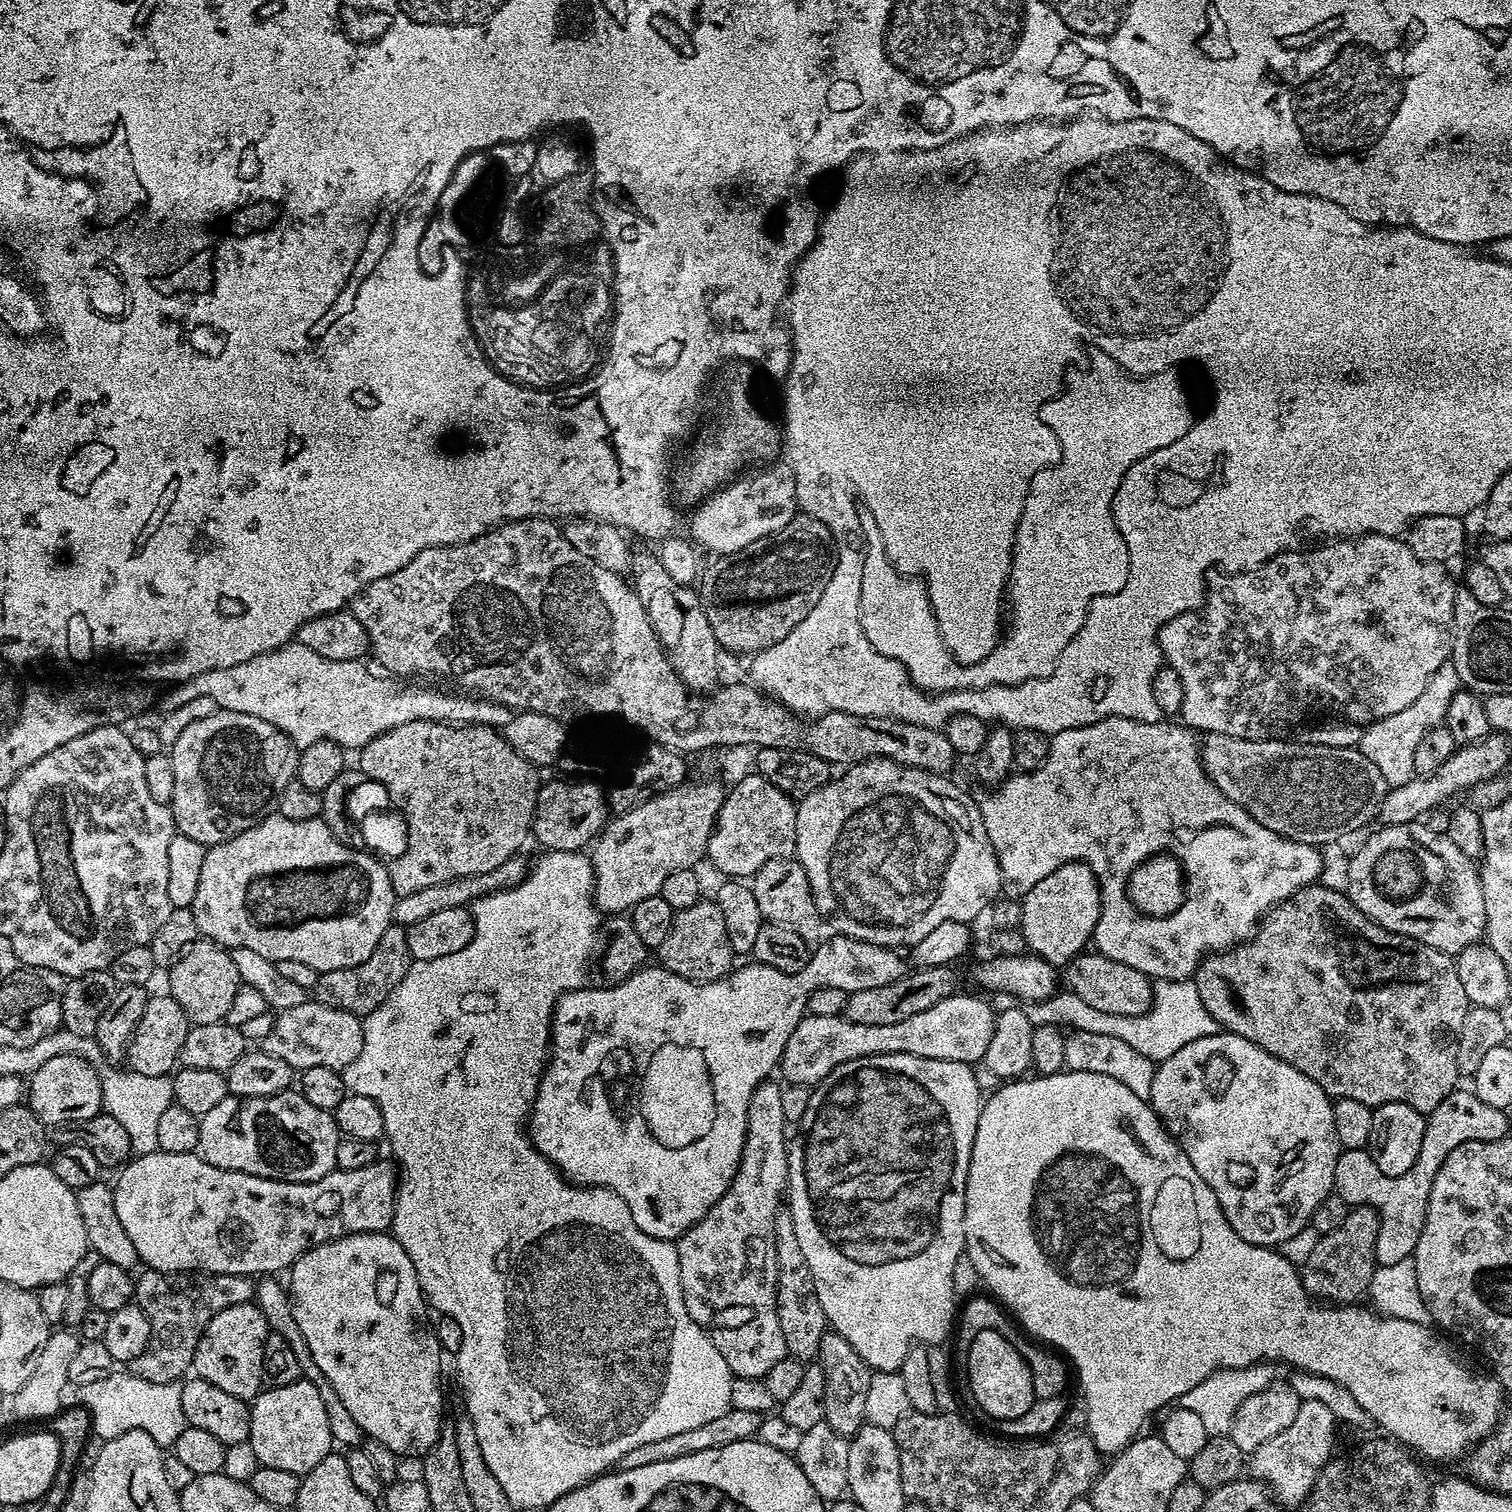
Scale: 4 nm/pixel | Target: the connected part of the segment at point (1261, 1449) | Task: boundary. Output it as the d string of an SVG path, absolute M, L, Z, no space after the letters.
M1301 1400L1298 1414L1294 1414L1294 1422L1290 1422L1290 1426L1282 1430L1282 1434L1274 1434L1270 1442L1262 1442L1262 1446L1258 1446L1258 1450L1251 1453L1251 1475L1272 1493L1272 1499L1281 1509L1299 1509L1308 1499L1318 1474L1333 1459L1332 1447L1336 1444L1336 1428L1337 1418L1325 1403Z

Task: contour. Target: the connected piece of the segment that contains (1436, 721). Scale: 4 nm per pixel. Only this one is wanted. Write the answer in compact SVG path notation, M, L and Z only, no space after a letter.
M1451 662L1438 666L1426 690L1422 690L1422 695L1410 702L1406 710L1398 710L1398 714L1390 714L1390 718L1376 720L1361 731L1358 745L1360 752L1366 754L1374 766L1378 766L1378 771L1389 786L1400 788L1414 779L1414 750L1418 750L1418 742L1422 742L1430 729L1439 728L1447 721L1450 702L1461 688L1458 670Z

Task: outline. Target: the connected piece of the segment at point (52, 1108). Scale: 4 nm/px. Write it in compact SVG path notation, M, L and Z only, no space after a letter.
M59 1055L58 1058L50 1058L50 1062L40 1066L29 1077L26 1102L39 1121L46 1126L85 1120L101 1113L103 1100L100 1079L93 1065L80 1056Z

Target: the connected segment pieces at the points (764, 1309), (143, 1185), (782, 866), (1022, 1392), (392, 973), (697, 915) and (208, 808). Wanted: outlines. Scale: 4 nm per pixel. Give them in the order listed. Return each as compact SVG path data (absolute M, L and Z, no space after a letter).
M769 1078L756 1088L748 1103L748 1133L740 1169L722 1198L690 1230L675 1241L680 1267L680 1285L686 1310L694 1322L707 1331L726 1358L733 1377L764 1378L778 1362L788 1356L778 1311L778 1273L776 1271L776 1235L774 1218L788 1190L788 1148L784 1145L786 1123L782 1112L782 1088Z
M155 1151L145 1152L129 1159L127 1163L119 1169L116 1184L114 1183L114 1210L117 1211L118 1219L122 1222L122 1227L126 1230L127 1237L134 1244L134 1250L139 1256L139 1263L147 1266L154 1272L213 1272L214 1274L238 1274L239 1276L251 1276L253 1278L263 1277L265 1274L280 1274L283 1270L291 1269L293 1262L308 1252L311 1248L316 1248L319 1244L325 1244L331 1240L337 1240L343 1236L353 1236L363 1232L388 1232L392 1223L392 1211L396 1205L396 1189L398 1187L398 1172L391 1163L381 1164L375 1162L362 1166L360 1169L337 1170L318 1178L309 1184L295 1184L285 1180L271 1180L261 1176L251 1176L245 1172L235 1172L214 1166L206 1162L203 1156L196 1152L186 1154L170 1154L169 1152Z
M785 858L766 862L766 866L762 866L762 870L758 870L756 875L751 877L750 887L755 900L758 901L758 910L762 910L767 923L790 926L790 930L802 934L802 938L812 950L832 939L834 929L815 905L806 870L797 859Z
M984 1329L970 1344L968 1360L968 1388L972 1391L975 1407L981 1408L990 1416L992 1421L1018 1419L1036 1401L1034 1385L1031 1381L1030 1366L1024 1361L1023 1355L1015 1349L998 1331Z
M393 926L382 934L382 938L378 938L378 946L374 946L374 953L366 962L346 970L321 972L310 992L315 1001L326 1007L342 1009L363 1018L384 1004L386 997L402 982L412 962L407 931L403 927Z
M702 898L694 906L681 909L673 915L671 932L656 952L664 959L661 960L663 967L671 968L682 978L695 980L697 984L721 980L726 974L724 956L733 955L732 947L728 945L722 910L710 898Z
M212 710L209 716L200 716L197 720L192 720L180 733L176 736L176 741L170 749L172 757L172 765L174 766L174 794L172 795L172 817L176 823L176 831L186 838L194 838L194 842L205 846L213 844L221 844L230 838L234 838L238 834L242 834L246 830L256 827L258 821L269 811L268 808L277 803L278 797L286 791L288 785L296 780L296 768L300 764L298 749L292 740L283 733L282 730L264 722L261 718L251 717L250 714L232 713L221 710Z

